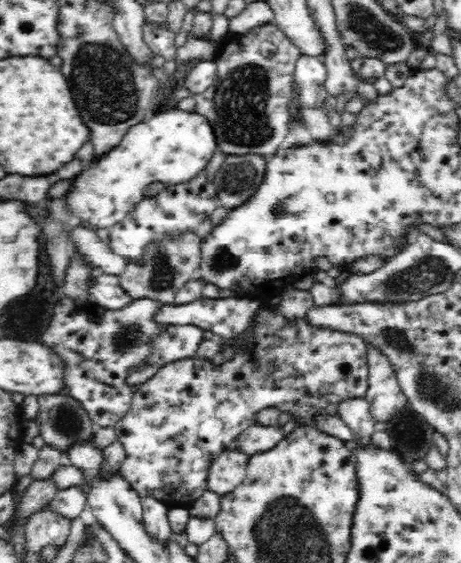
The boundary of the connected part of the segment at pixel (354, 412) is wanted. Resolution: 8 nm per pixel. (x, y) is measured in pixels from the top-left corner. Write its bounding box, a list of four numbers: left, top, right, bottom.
[335,396,374,436]

